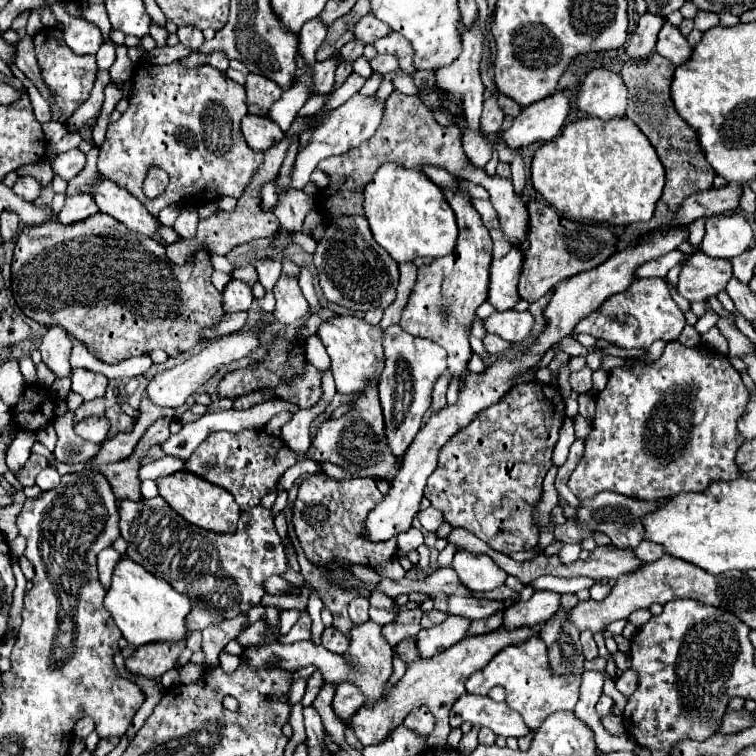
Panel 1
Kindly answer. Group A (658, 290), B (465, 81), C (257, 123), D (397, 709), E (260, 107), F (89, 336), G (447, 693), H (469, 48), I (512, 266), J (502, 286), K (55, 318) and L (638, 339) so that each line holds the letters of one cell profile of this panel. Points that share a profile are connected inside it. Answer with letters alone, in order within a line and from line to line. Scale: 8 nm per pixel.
A L
B H
C
D G
E
F K
I J

